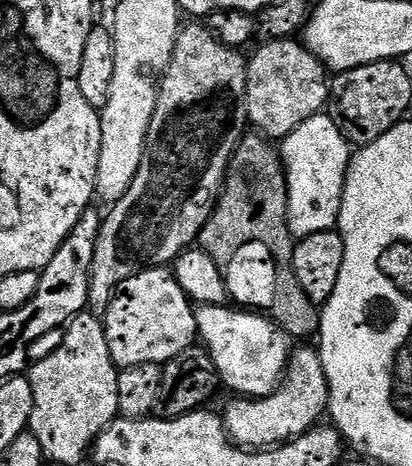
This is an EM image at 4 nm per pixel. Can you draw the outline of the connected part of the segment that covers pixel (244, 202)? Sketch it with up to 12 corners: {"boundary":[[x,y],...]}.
{"boundary":[[261,134],[237,143],[201,231],[214,260],[241,240],[290,255],[289,187]]}

